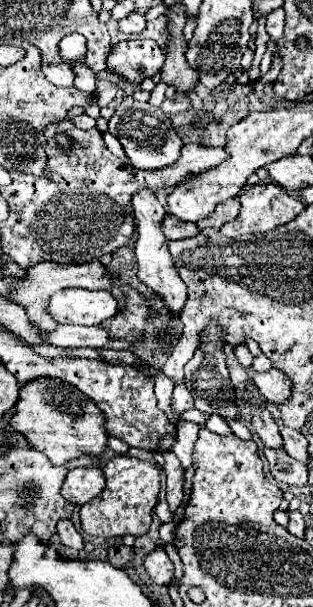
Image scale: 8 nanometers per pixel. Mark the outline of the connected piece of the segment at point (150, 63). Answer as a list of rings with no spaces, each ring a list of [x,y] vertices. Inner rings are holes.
[[[151,39],[119,41],[111,47],[107,71],[121,75],[129,83],[141,83],[147,77],[155,77],[163,61],[163,51]]]

